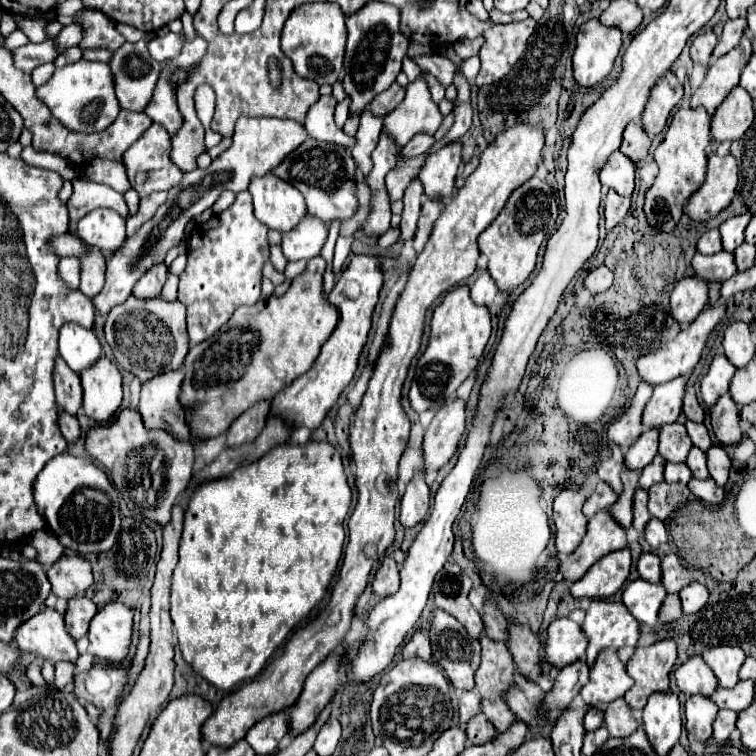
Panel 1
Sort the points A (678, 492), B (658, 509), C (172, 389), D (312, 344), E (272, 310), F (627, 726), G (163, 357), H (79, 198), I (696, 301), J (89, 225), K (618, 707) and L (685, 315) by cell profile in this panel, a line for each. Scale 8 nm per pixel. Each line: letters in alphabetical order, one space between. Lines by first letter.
A B
C
D E
F K
G
H
I L
J

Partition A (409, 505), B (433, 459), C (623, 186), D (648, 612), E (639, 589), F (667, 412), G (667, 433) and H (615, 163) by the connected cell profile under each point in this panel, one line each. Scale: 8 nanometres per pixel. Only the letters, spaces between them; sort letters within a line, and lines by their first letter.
A
B
C H
D E
F
G

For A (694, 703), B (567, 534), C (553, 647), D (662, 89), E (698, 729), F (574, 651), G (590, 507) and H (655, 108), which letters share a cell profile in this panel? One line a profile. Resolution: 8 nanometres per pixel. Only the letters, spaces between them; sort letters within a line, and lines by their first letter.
A E
B
C F
D H
G

